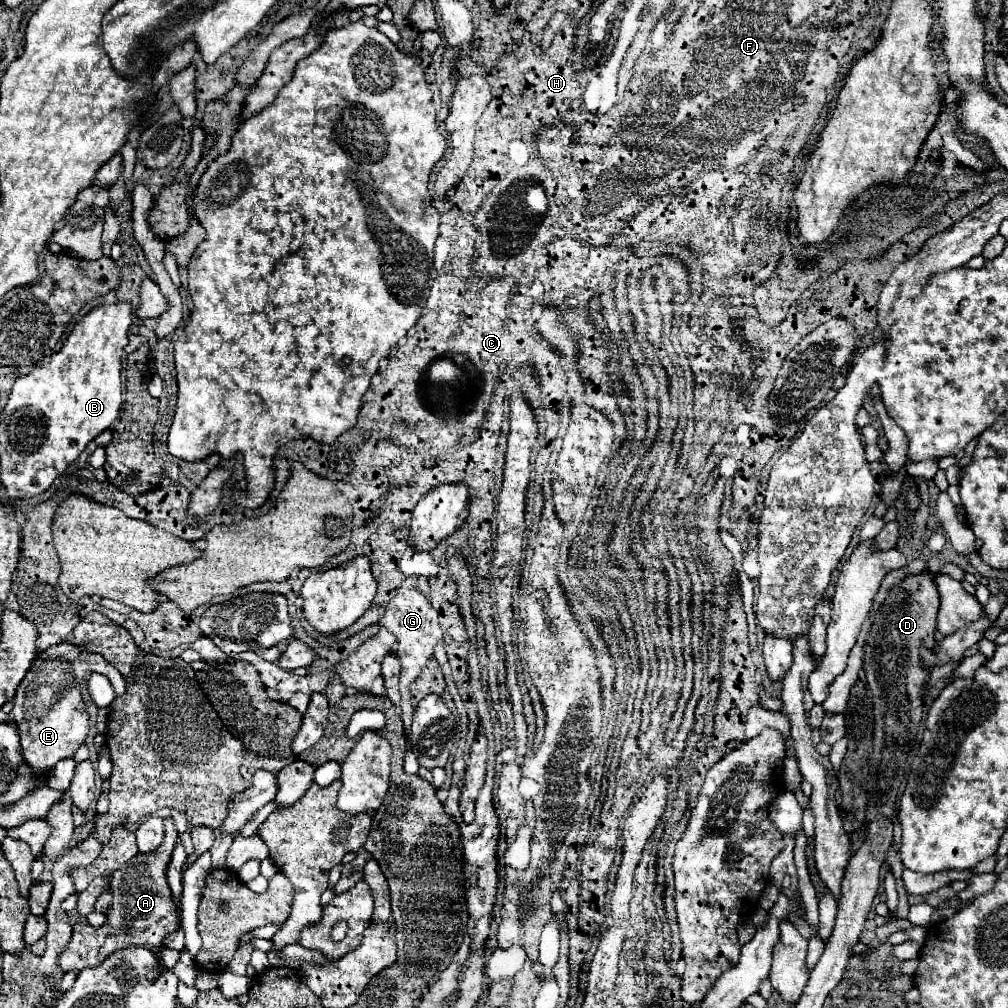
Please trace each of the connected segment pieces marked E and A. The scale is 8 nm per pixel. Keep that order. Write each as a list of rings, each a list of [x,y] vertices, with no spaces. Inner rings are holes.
[[[70,643],[52,645],[42,651],[18,685],[14,695],[14,723],[20,731],[24,763],[34,773],[50,773],[58,761],[74,757],[78,747],[84,743],[88,735],[88,713],[80,695],[80,685],[92,671],[108,677],[116,697],[124,695],[124,679],[112,665],[108,665],[100,655],[76,651],[76,645]]]
[[[164,819],[164,823],[166,823],[166,837],[160,849],[152,855],[138,853],[134,859],[130,859],[130,863],[126,863],[114,873],[112,903],[106,913],[106,923],[100,929],[94,929],[88,923],[74,925],[72,939],[64,951],[66,969],[98,967],[108,955],[122,951],[126,947],[146,947],[156,955],[164,949],[164,939],[180,927],[180,909],[176,907],[172,891],[166,881],[166,867],[172,859],[172,851],[178,841],[178,831],[172,819]]]

